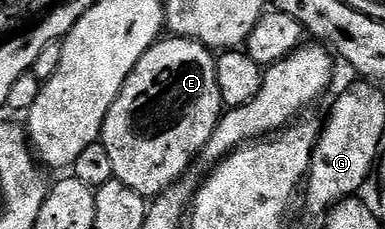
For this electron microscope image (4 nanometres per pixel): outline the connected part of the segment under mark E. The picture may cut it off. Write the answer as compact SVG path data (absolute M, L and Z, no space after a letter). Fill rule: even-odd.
M171 35L166 39L156 41L145 55L141 55L129 79L125 79L113 107L109 107L101 134L105 151L109 151L109 160L113 162L114 180L125 183L125 187L133 187L133 191L148 199L158 197L186 174L183 172L190 167L194 157L196 160L202 154L205 143L209 143L213 131L219 126L219 118L225 112L221 87L217 87L212 50L190 37Z

